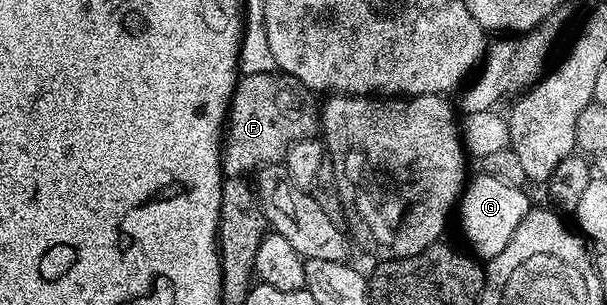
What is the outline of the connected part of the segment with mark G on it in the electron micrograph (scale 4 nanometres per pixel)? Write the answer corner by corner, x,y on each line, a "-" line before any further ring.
475,172
465,182
460,194
460,204
456,209
456,221
462,224
462,233
466,241
471,245
473,256
478,259
489,259
500,255
504,247
508,247
508,239
520,227
520,223
532,208
530,197
525,193
526,189
506,182
496,175
484,172

